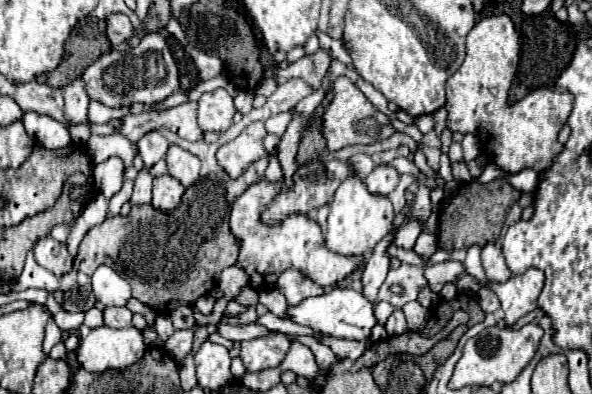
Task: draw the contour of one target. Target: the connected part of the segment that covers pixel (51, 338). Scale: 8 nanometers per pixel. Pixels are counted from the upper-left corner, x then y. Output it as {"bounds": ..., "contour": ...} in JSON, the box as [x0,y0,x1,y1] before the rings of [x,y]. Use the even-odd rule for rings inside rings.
{"bounds":[44,311,62,353],"contour":[[[46,311],[48,313],[48,323],[46,323],[46,339],[44,339],[44,351],[46,353],[50,353],[50,349],[60,341],[60,337],[62,337],[62,331],[60,331],[60,327],[56,325],[56,321],[54,321],[54,317],[52,317],[52,313],[50,311]]]}

